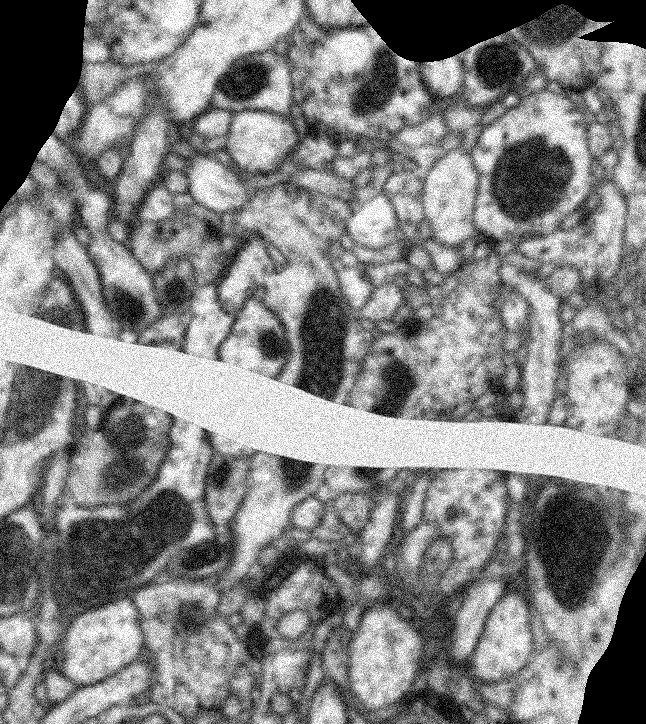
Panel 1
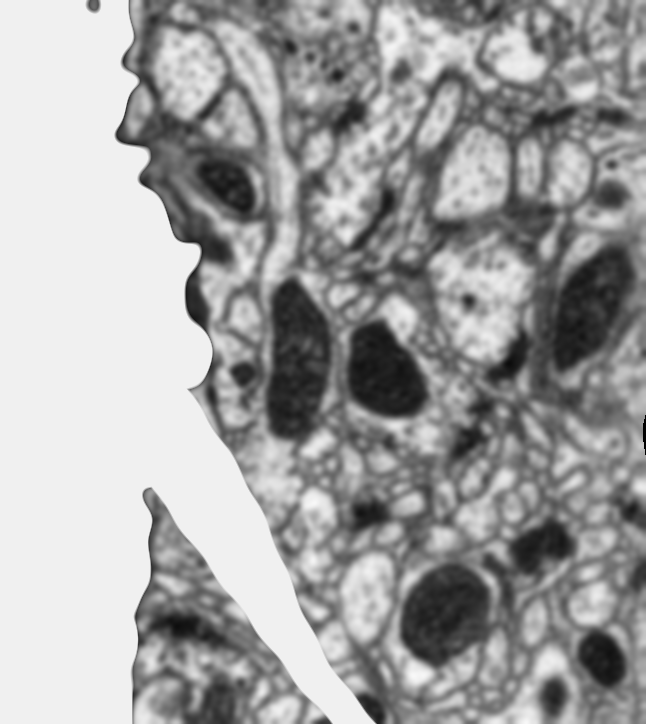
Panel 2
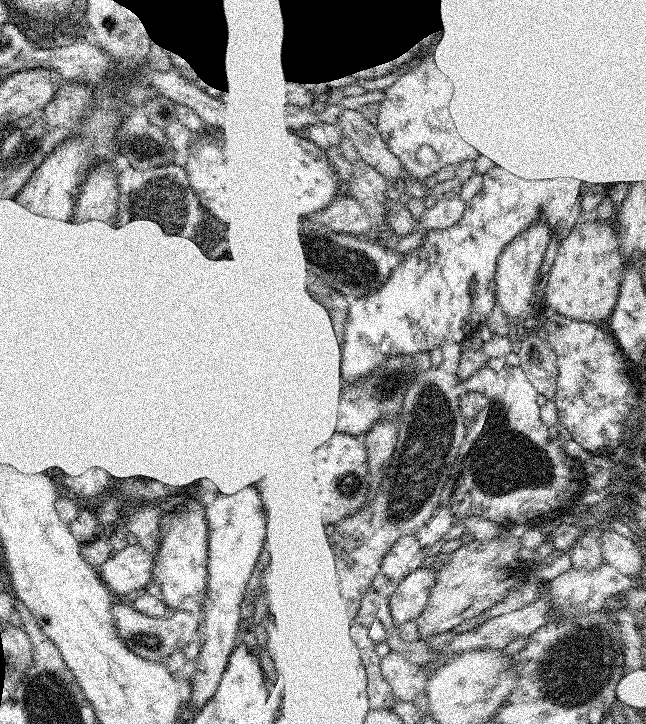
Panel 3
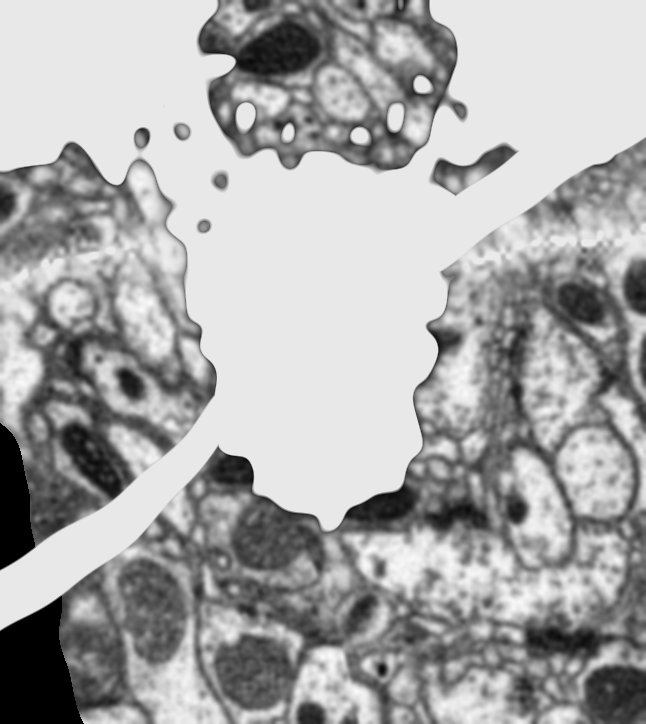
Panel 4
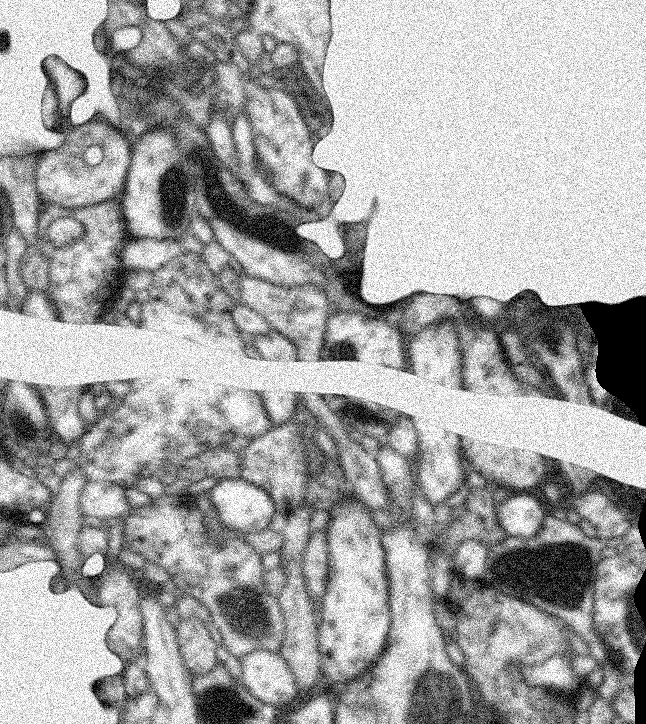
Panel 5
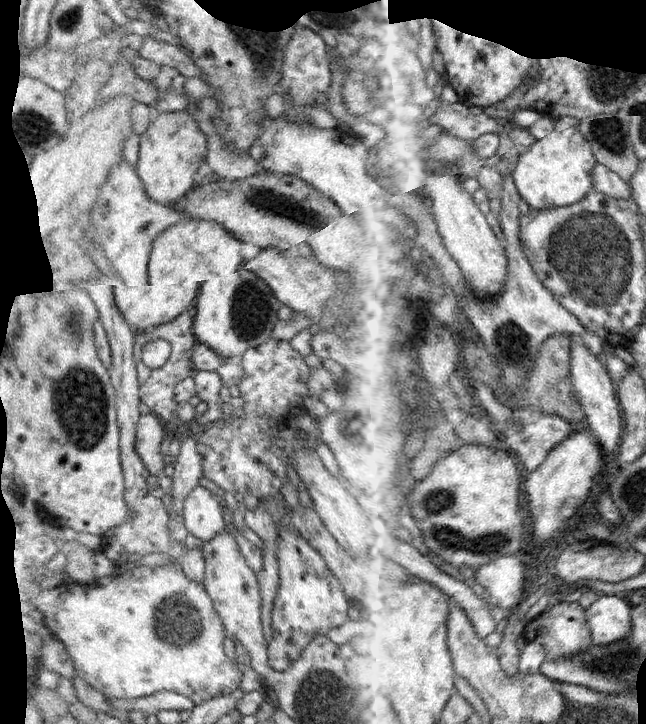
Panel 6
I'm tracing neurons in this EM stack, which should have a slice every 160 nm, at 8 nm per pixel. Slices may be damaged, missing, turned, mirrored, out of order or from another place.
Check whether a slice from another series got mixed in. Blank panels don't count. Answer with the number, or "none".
none

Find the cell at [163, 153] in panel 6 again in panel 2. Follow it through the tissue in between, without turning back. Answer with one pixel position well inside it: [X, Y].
[570, 167]

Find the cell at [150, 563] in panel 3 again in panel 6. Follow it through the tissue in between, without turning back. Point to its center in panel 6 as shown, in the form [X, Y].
[609, 614]

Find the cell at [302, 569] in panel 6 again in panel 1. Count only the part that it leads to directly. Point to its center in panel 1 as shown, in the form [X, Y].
[372, 221]

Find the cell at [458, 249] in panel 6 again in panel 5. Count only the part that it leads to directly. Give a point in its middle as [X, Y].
[293, 12]

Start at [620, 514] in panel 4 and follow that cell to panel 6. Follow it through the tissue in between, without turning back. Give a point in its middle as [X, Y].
[193, 265]

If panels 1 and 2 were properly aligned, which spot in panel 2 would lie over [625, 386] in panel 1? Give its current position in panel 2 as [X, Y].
[610, 443]

